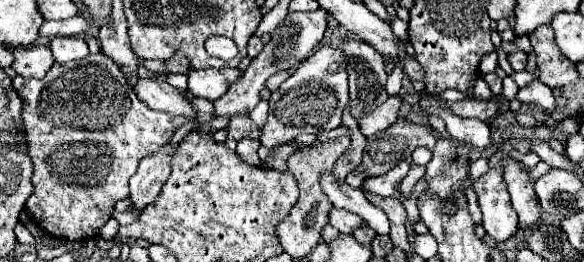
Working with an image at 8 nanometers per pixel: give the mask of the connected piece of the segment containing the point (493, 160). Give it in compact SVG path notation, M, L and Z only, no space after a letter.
M507 140L502 144L502 148L499 152L488 157L490 169L488 169L484 175L480 175L478 179L472 181L472 187L474 187L474 191L476 191L478 205L480 205L480 211L482 211L482 217L484 217L482 227L486 229L486 235L490 235L494 241L500 241L500 243L506 241L506 239L510 239L510 237L518 231L518 215L514 215L514 209L512 209L512 203L510 203L510 195L508 195L508 191L506 191L506 183L503 178L502 159L504 154L509 155L529 170L532 170L536 166L536 163L540 161L538 155L532 153L532 151L526 153L526 155L518 153L511 145L510 141Z

